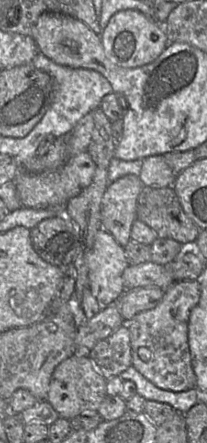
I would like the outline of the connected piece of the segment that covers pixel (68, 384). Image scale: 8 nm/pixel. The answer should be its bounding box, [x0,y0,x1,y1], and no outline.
[46,352,106,420]

